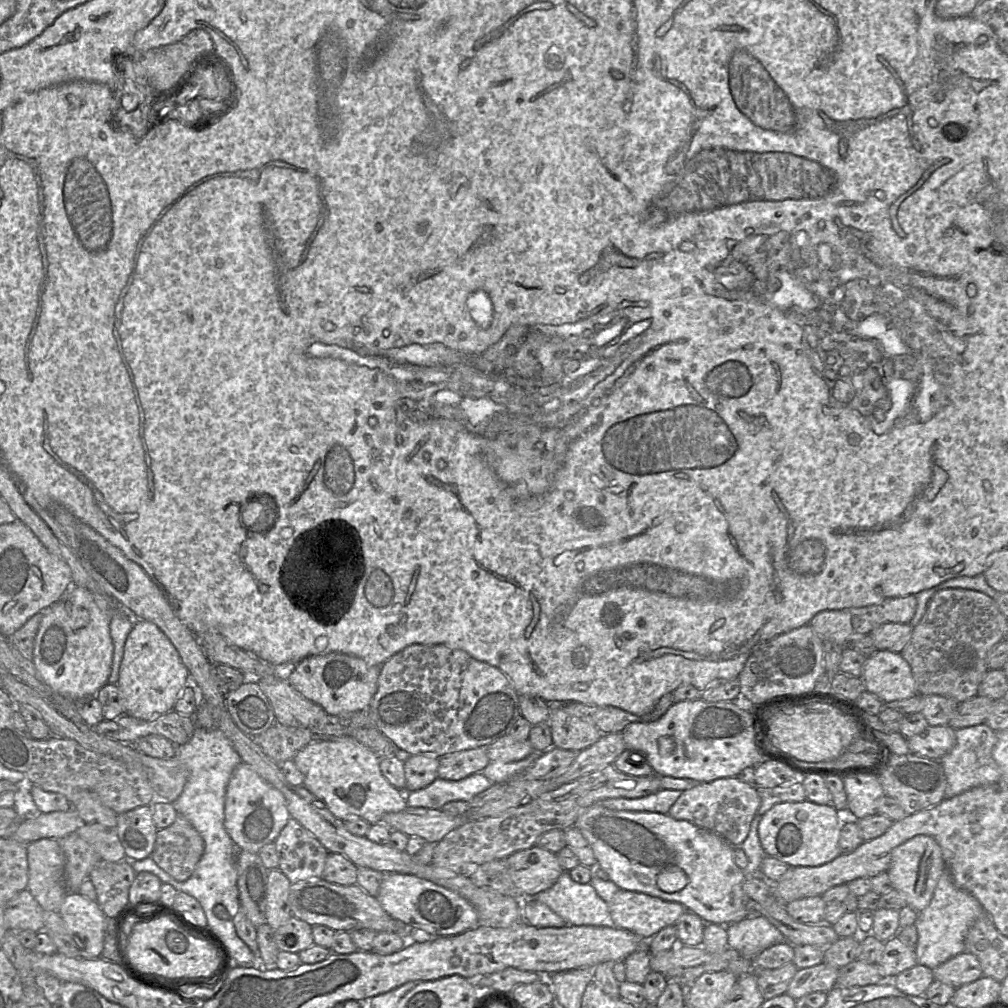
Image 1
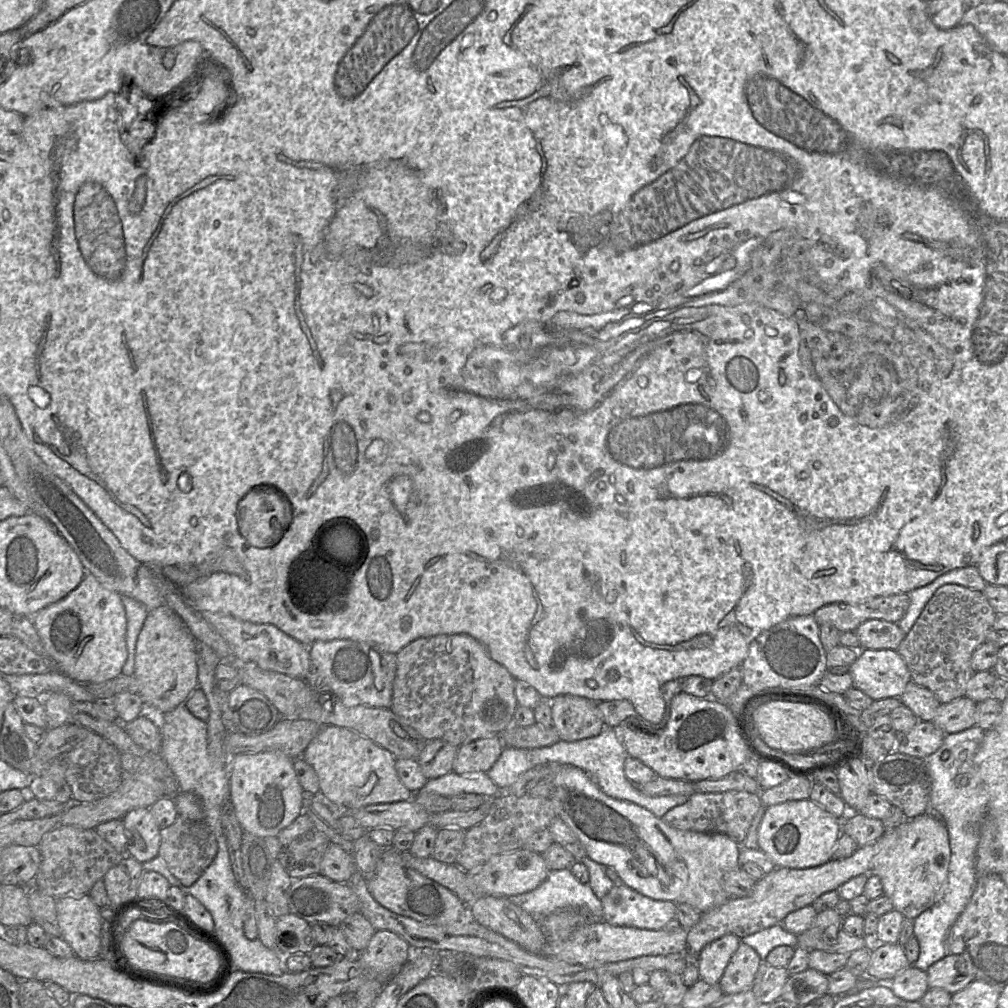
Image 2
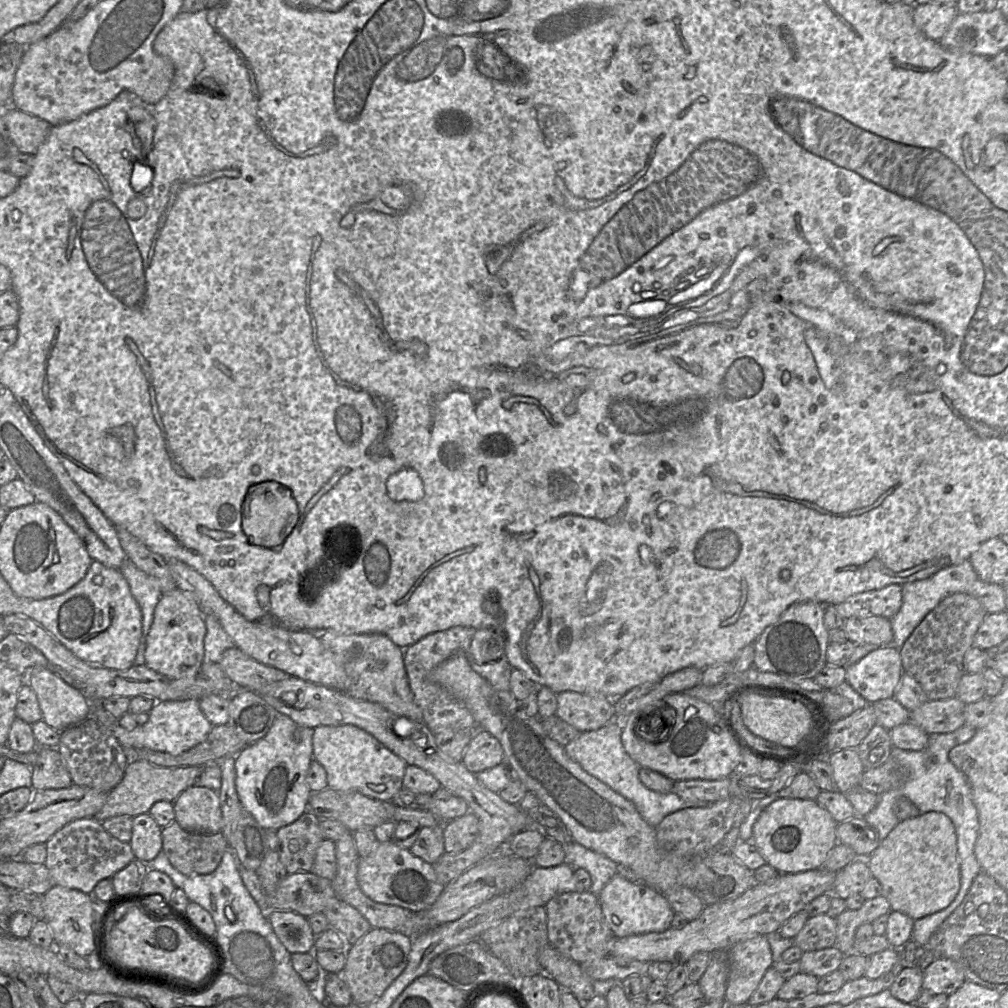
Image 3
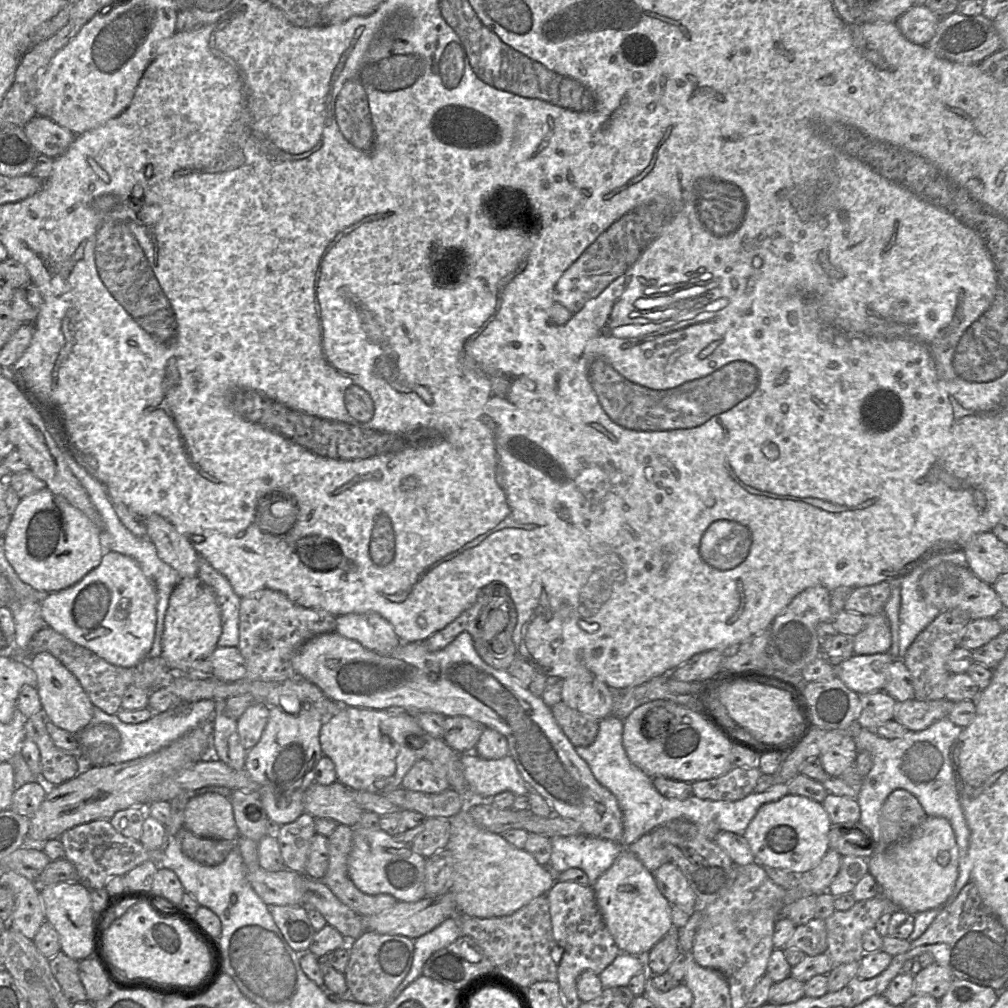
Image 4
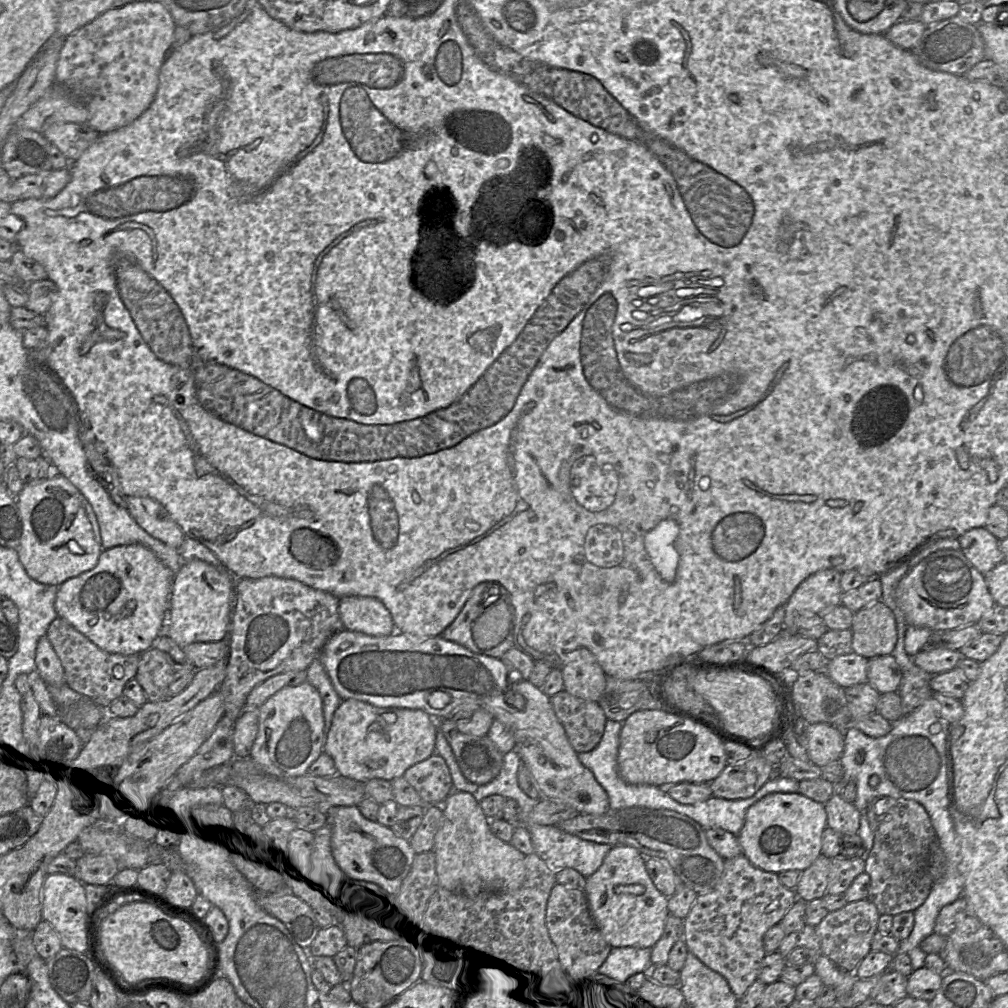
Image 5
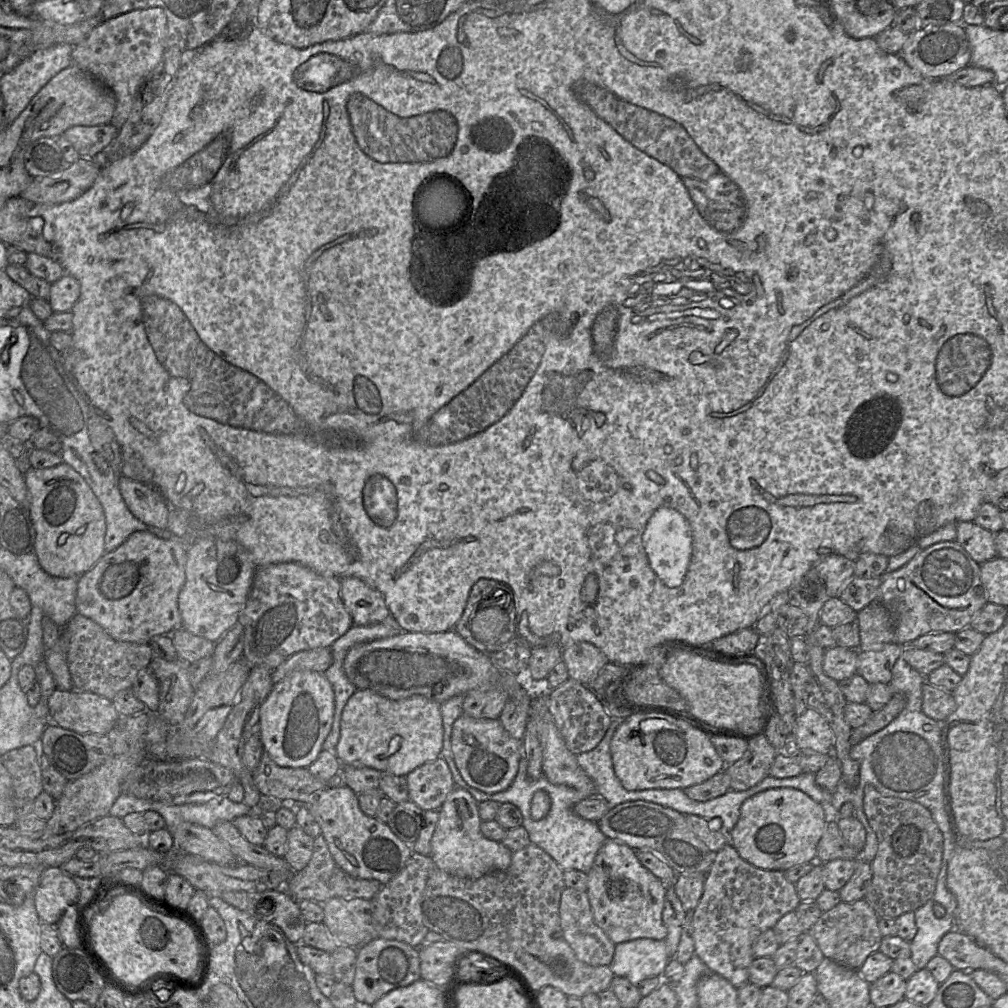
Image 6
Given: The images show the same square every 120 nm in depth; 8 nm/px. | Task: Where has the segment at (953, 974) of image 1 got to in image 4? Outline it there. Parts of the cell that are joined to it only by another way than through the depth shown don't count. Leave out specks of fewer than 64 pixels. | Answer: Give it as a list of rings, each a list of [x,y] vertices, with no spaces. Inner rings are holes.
[[[933,963],[914,976],[913,994],[924,994],[940,999],[949,989],[953,976],[945,967]]]

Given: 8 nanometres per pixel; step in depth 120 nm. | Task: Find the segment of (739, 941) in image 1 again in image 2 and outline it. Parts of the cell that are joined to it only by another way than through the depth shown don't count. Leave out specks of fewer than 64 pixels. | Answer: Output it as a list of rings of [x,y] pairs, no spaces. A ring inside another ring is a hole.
[[[782,923],[743,937],[741,942],[752,947],[762,961],[777,946],[798,947],[797,935],[787,931]]]

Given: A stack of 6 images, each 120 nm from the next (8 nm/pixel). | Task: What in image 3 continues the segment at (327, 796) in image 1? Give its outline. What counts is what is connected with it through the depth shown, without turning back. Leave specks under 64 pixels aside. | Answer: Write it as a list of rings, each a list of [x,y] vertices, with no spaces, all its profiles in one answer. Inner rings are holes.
[[[318,726],[313,729],[312,745],[313,760],[321,764],[327,773],[327,788],[359,792],[383,801],[392,801],[403,788],[403,777],[408,764],[357,726]]]

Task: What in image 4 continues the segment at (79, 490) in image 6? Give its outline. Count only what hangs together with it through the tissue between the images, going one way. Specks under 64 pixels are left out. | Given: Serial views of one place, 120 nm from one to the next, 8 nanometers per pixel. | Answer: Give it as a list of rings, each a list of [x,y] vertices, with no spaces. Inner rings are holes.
[[[46,487],[20,500],[2,539],[5,556],[19,578],[48,594],[80,581],[101,563],[106,550],[103,531],[64,497]]]

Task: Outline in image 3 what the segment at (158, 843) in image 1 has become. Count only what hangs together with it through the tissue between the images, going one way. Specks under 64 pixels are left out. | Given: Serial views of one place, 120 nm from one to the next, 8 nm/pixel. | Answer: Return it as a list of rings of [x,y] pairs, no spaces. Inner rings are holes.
[[[175,820],[162,828],[162,839],[162,852],[172,866],[186,876],[206,875],[215,871],[229,847],[221,832],[190,832]]]

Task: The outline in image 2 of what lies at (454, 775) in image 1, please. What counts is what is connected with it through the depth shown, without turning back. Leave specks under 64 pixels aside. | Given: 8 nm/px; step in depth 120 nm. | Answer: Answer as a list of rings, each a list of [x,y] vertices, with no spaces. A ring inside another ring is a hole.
[[[500,736],[481,738],[463,744],[458,747],[452,772],[487,772],[498,760],[504,747]]]

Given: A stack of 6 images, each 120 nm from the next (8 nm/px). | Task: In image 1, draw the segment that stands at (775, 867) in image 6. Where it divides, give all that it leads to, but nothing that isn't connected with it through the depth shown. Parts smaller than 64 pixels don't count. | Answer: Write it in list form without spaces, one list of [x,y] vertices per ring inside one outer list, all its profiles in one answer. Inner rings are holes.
[[[808,801],[785,802],[774,805],[761,818],[758,836],[766,856],[790,867],[817,867],[841,855],[839,839],[844,816],[832,805]]]

